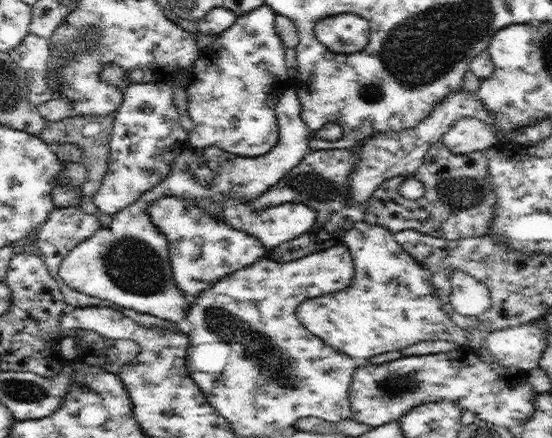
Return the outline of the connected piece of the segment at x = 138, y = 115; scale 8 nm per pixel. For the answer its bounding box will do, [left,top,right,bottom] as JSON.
[92,64,191,216]

